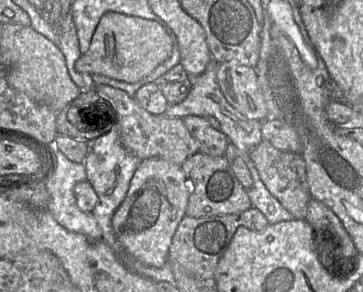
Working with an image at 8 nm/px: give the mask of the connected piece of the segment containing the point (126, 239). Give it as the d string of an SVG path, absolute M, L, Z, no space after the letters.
M161 158L141 160L135 170L126 197L112 216L115 237L138 261L162 267L168 261L172 237L186 215L190 180L181 166Z

